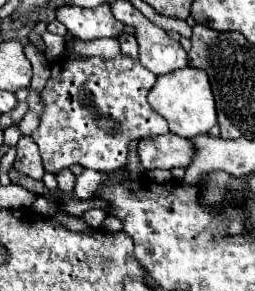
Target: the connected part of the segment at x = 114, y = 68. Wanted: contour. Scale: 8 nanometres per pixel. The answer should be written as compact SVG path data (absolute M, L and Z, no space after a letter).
M121 52L111 60L99 56L55 60L47 86L41 92L45 112L39 128L31 134L43 156L45 170L57 174L71 164L93 170L127 168L129 144L133 140L169 132L165 118L147 102L155 80L157 76L149 72L139 58L129 58Z

